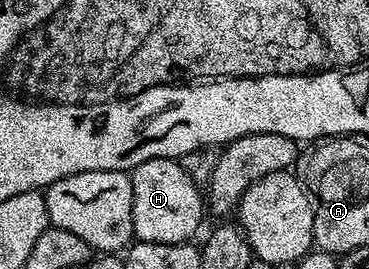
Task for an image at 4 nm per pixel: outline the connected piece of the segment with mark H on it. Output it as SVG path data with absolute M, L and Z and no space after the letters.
M156 158L136 166L129 173L132 182L132 226L134 236L144 244L185 244L193 241L194 231L202 224L204 196L198 193L194 180L181 168L177 159Z

